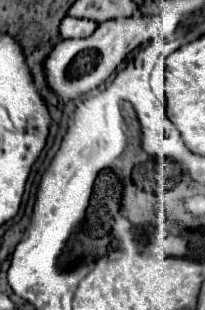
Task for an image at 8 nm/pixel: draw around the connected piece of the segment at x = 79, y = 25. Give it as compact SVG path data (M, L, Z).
M67 16L61 22L61 36L63 38L87 38L97 28L97 22L85 20L85 18L71 18Z

